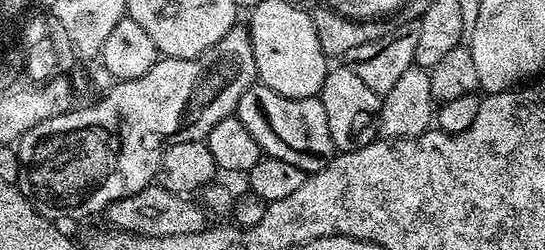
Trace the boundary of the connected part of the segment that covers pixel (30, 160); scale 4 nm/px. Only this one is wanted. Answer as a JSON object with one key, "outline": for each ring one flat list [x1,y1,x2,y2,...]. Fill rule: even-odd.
{"outline":[[240,25,231,27,197,59,161,57,149,71,142,73,142,77,122,79,122,86,119,91,113,91,108,103,104,101,92,111,88,109,82,113,67,112,52,116,21,136,16,143,20,161,18,189,38,214,53,221,60,221,63,215,96,215,99,211,101,214,114,201,149,187,157,178,166,145,199,140,208,131,204,123,211,119,220,123,227,115,231,116,236,102,248,87,253,86,255,79,252,40],[208,83,220,83,220,88,212,92],[90,125,124,135,124,159,120,159,120,167,116,167,116,175,108,179,108,187,104,187,104,191,96,191,96,195,64,195,64,199,60,199,60,191,64,191,64,187,60,187,60,183,64,183,64,167,60,167,60,163,48,163,48,139,58,133,88,128],[42,139,44,147,40,147,40,151,32,151,32,143]]}

